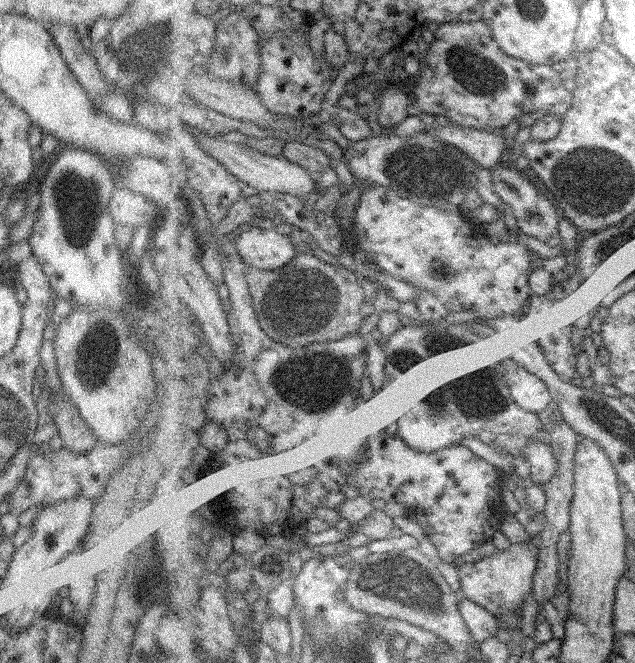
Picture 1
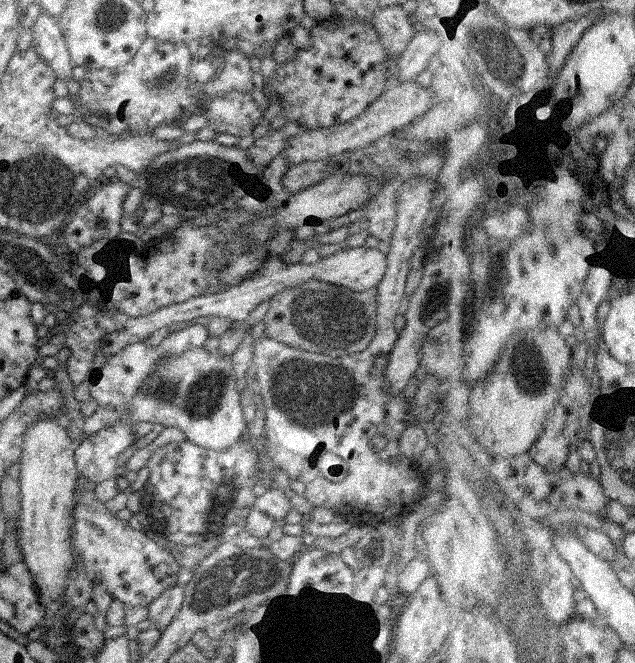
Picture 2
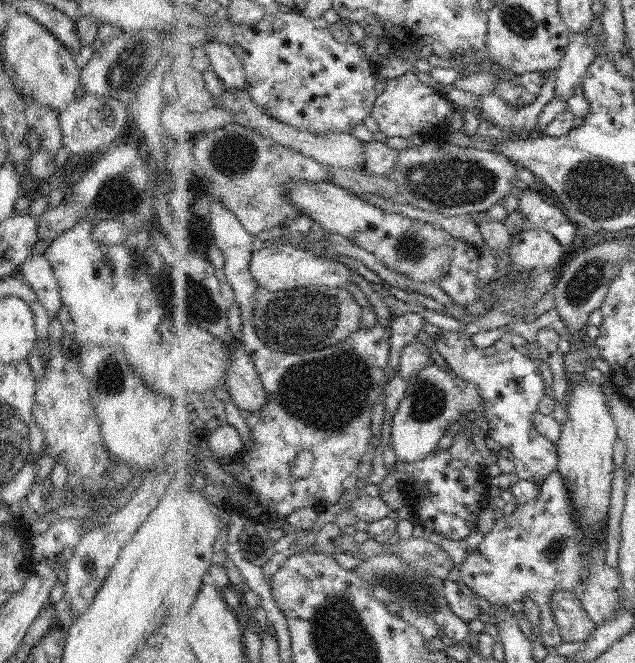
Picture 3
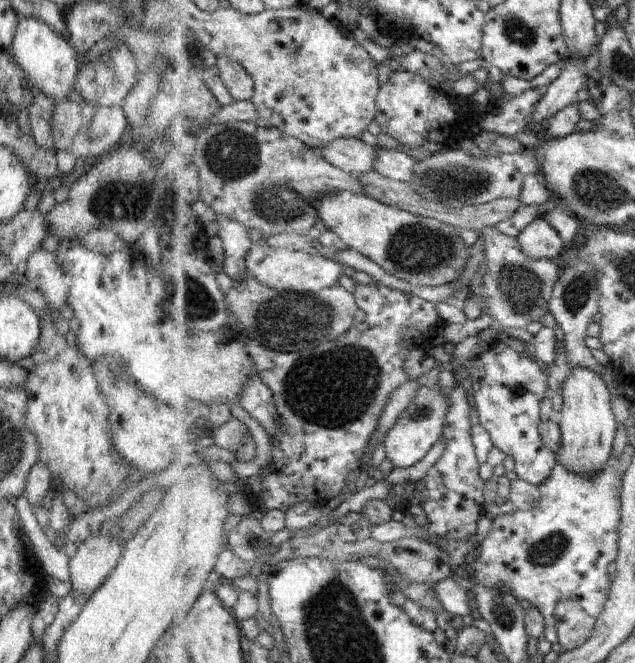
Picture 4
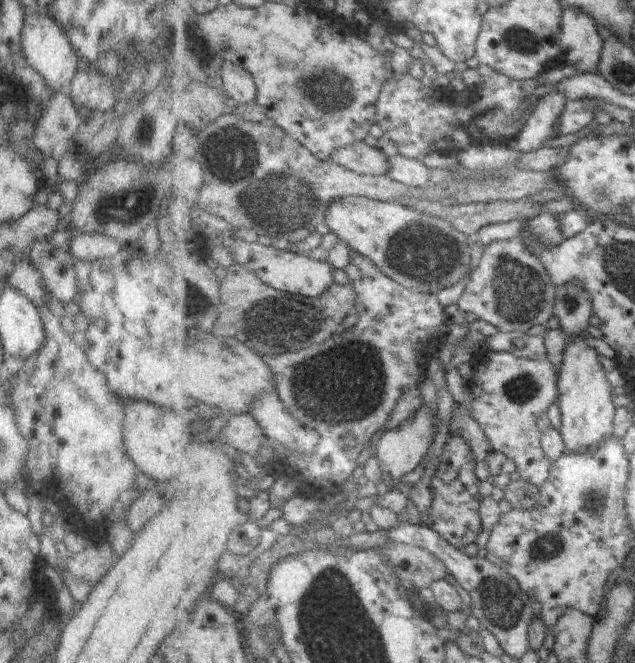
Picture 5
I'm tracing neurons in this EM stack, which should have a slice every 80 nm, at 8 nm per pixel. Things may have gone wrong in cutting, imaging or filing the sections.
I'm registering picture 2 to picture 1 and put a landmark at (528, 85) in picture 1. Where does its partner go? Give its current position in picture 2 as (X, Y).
(103, 90)

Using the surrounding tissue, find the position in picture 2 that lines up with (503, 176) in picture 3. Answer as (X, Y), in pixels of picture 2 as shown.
(131, 176)

